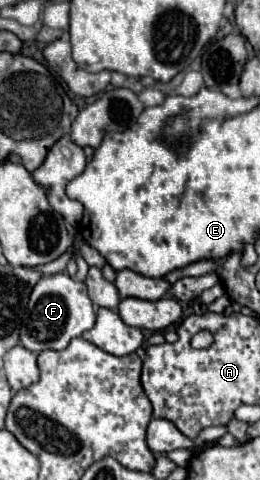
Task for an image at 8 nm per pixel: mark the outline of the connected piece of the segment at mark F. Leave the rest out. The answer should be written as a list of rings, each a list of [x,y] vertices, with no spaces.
[[[66,272],[40,278],[30,294],[26,312],[28,312],[28,324],[22,326],[24,332],[20,332],[20,344],[32,352],[64,350],[72,338],[90,330],[96,322],[94,306],[86,294],[84,282],[70,278]]]

